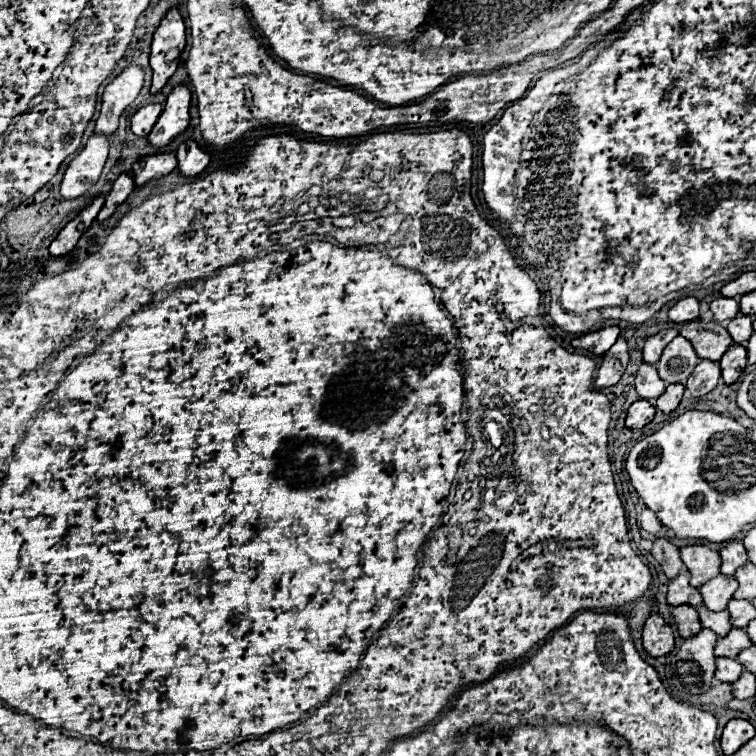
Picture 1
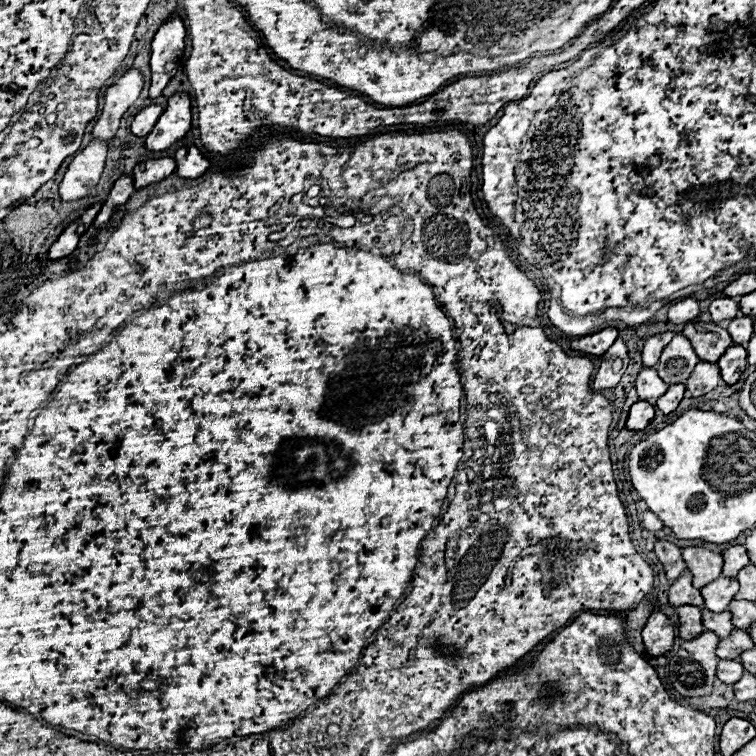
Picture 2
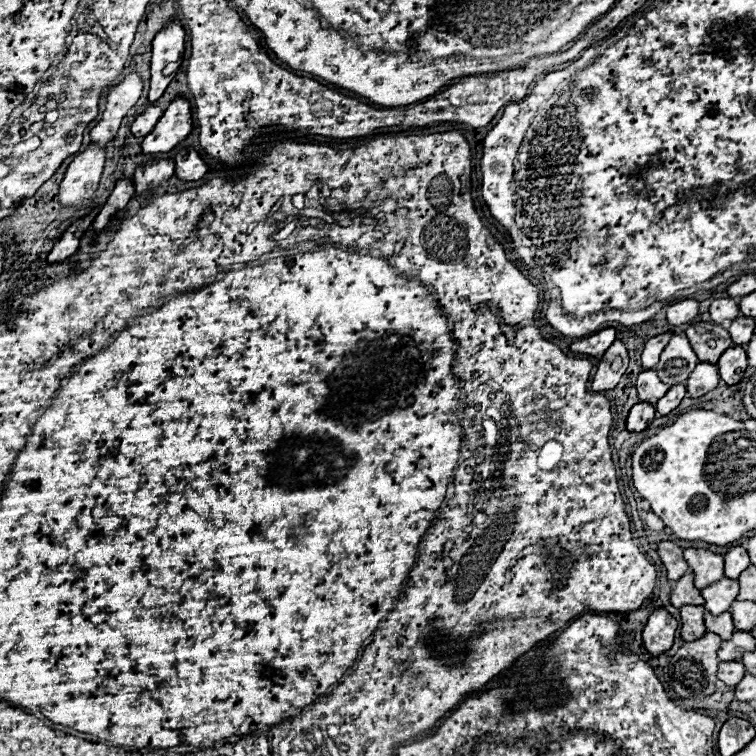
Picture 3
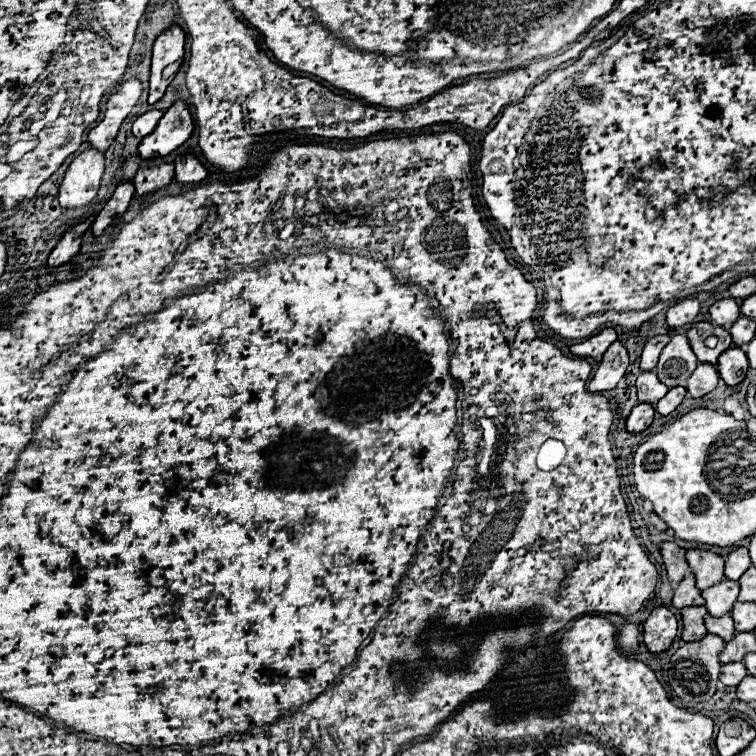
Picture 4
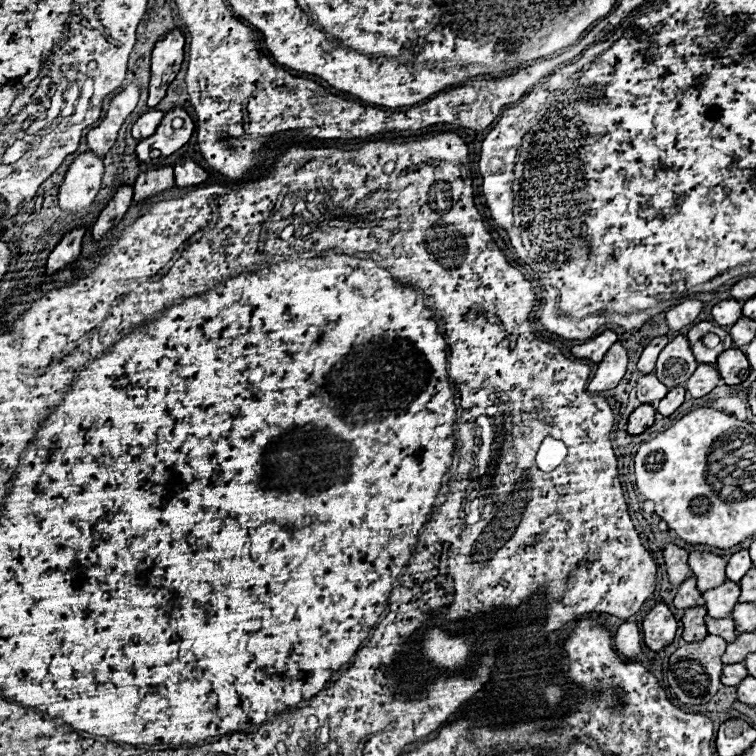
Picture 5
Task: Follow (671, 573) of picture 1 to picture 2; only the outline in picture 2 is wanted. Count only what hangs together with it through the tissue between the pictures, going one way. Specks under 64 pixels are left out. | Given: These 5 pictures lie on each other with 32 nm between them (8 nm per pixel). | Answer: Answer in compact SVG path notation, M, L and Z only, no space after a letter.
M658 540L658 542L654 544L654 550L652 550L652 552L654 552L656 558L662 562L668 580L676 580L676 578L682 574L682 570L686 568L686 566L684 566L684 560L682 560L680 548L674 546L674 544L668 542L668 540Z

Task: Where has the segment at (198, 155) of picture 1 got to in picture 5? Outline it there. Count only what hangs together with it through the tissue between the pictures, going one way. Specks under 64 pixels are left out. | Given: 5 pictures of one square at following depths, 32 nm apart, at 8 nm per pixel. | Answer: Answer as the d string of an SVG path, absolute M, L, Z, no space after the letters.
M192 158L178 160L174 164L174 170L176 170L176 186L180 186L180 188L200 184L208 178L208 172L200 164L196 164Z

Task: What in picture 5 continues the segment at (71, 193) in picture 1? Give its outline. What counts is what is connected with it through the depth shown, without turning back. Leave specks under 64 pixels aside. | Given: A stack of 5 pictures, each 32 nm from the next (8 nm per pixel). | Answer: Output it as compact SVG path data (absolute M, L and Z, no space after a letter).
M82 152L68 168L64 182L60 184L60 208L62 210L70 210L70 212L78 212L82 208L88 208L98 190L100 190L100 182L102 182L102 174L104 174L104 158L100 158L94 152Z

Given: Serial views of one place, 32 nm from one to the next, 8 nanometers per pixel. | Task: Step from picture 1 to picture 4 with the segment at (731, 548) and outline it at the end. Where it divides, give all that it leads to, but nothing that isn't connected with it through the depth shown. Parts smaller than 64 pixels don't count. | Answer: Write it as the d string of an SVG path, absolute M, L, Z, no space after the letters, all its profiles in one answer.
M736 548L734 552L730 552L726 556L726 578L728 580L738 580L740 574L744 574L744 570L748 570L750 566L750 556L746 548Z

